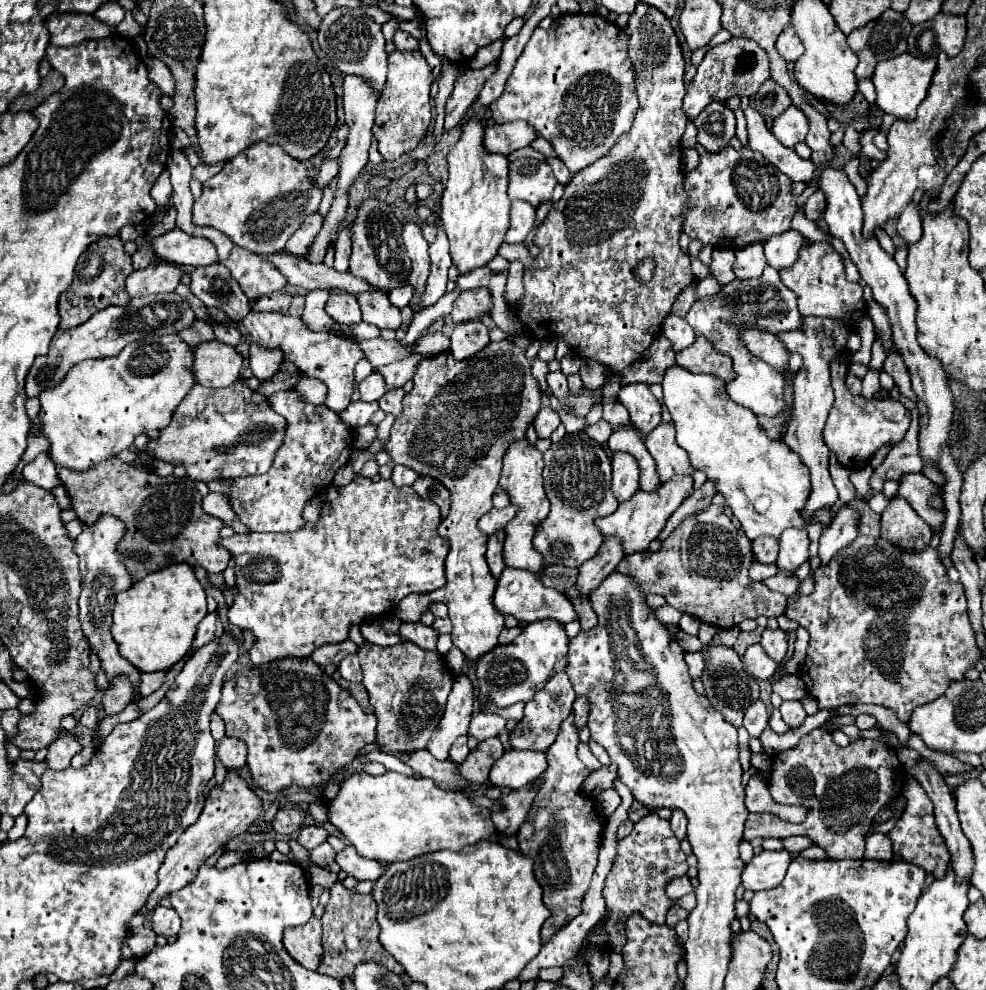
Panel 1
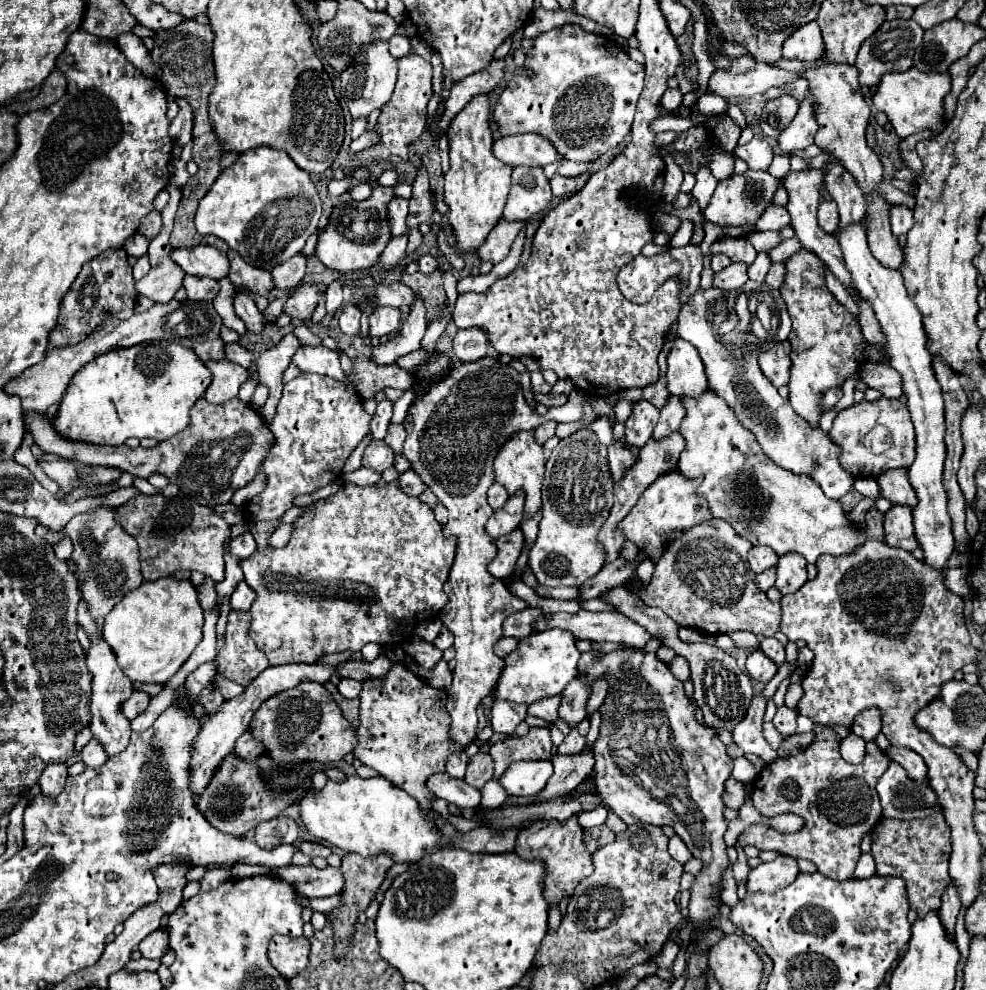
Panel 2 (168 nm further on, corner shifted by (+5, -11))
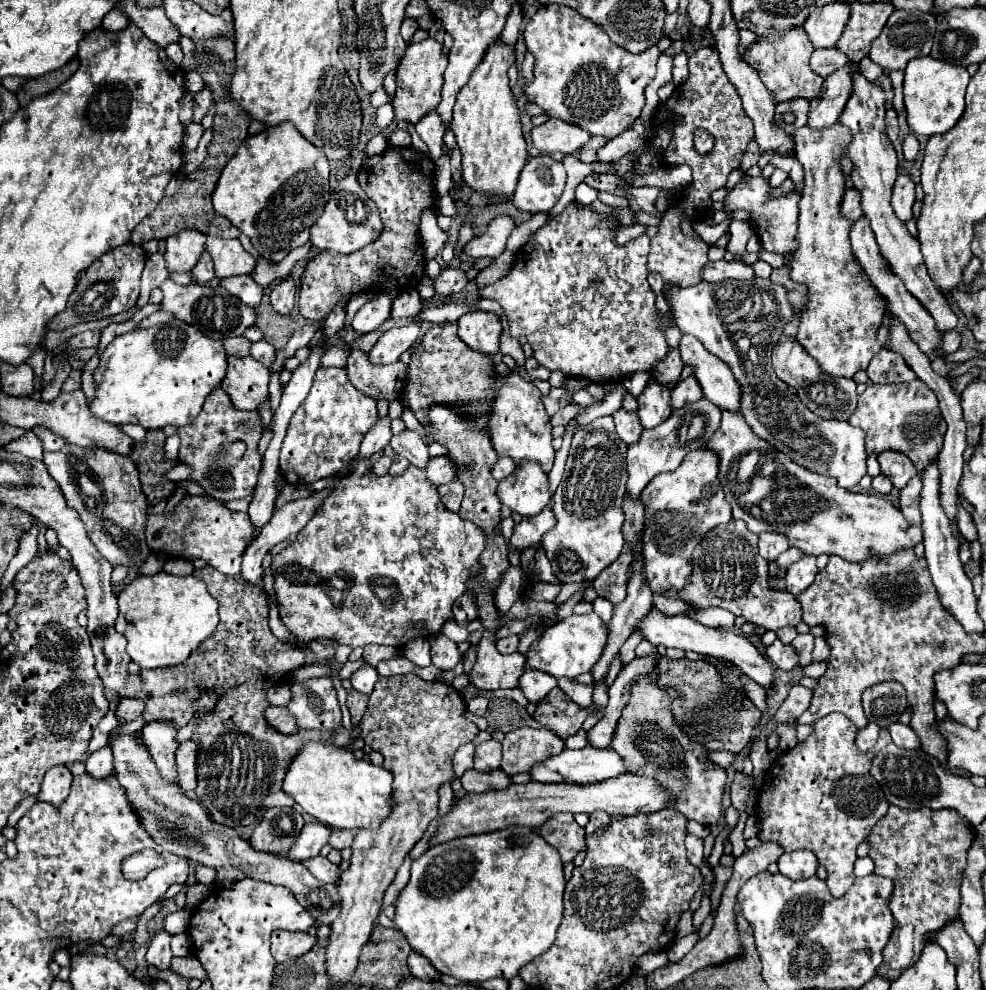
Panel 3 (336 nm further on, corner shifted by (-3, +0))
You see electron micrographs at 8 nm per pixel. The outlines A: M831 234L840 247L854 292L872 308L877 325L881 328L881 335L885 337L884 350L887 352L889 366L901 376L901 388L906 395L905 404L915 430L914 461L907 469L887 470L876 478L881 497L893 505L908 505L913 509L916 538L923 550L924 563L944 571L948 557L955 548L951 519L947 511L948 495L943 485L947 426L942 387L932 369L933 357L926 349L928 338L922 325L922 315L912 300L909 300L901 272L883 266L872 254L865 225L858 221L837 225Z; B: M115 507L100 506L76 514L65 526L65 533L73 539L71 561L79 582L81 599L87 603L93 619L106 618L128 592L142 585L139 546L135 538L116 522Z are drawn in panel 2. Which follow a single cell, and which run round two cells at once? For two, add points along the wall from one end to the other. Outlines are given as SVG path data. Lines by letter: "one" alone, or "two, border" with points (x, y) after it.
A: two, border (907, 469), (908, 481), (916, 496), (914, 509)
B: one

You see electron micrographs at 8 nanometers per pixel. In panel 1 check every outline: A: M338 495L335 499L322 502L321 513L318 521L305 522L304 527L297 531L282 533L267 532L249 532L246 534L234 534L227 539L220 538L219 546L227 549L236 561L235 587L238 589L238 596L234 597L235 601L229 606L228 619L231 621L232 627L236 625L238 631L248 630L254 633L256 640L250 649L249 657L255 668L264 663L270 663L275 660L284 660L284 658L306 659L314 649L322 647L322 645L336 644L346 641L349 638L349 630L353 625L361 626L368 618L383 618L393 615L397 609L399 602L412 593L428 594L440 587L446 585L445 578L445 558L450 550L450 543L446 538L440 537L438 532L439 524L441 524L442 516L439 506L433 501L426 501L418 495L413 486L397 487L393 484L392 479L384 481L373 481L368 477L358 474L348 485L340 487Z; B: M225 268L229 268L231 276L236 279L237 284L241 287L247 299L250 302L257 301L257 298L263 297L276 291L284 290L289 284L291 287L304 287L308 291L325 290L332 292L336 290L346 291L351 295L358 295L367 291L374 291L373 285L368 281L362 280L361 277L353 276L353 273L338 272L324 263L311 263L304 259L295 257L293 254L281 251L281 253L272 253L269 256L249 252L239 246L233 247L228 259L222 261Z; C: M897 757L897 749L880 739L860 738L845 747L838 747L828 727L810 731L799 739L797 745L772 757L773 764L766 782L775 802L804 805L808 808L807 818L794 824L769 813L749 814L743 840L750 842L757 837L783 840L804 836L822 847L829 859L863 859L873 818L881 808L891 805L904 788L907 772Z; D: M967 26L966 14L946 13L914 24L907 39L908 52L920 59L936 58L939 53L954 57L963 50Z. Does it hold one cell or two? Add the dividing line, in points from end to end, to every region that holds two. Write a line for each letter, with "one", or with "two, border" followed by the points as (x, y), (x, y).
A: one
B: two, border (267, 257), (278, 270), (288, 283)
C: one
D: one

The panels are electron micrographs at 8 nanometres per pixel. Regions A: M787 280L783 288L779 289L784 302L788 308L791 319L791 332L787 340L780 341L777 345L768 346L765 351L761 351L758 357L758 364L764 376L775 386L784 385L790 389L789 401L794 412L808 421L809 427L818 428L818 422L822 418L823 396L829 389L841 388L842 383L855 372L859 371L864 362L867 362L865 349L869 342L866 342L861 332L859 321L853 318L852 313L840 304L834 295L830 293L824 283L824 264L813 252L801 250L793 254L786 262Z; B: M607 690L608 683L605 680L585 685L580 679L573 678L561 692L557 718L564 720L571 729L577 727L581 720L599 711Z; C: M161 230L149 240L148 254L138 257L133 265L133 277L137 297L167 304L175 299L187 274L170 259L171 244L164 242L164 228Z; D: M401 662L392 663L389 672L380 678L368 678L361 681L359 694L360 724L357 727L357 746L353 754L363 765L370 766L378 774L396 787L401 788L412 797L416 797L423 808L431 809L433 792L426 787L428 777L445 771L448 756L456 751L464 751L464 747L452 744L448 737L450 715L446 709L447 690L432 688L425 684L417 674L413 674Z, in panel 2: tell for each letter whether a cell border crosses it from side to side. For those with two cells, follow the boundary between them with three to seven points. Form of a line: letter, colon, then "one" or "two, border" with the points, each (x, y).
A: two, border (787, 338), (790, 349), (788, 354), (790, 362), (787, 385)
B: two, border (591, 685), (588, 697), (584, 702), (584, 712), (587, 715)
C: two, border (147, 254), (150, 268), (142, 277), (135, 281)
D: one

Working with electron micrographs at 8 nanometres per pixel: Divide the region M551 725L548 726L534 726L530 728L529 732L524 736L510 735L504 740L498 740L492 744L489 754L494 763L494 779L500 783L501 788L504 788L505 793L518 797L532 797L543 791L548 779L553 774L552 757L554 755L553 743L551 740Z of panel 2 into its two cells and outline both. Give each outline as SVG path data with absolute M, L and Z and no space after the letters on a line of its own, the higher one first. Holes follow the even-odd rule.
M551 725L534 726L524 736L510 735L492 744L489 754L494 763L494 779L500 778L512 763L550 760L554 755Z
M522 760L508 766L497 781L509 795L532 797L543 791L552 774L553 764L550 760Z

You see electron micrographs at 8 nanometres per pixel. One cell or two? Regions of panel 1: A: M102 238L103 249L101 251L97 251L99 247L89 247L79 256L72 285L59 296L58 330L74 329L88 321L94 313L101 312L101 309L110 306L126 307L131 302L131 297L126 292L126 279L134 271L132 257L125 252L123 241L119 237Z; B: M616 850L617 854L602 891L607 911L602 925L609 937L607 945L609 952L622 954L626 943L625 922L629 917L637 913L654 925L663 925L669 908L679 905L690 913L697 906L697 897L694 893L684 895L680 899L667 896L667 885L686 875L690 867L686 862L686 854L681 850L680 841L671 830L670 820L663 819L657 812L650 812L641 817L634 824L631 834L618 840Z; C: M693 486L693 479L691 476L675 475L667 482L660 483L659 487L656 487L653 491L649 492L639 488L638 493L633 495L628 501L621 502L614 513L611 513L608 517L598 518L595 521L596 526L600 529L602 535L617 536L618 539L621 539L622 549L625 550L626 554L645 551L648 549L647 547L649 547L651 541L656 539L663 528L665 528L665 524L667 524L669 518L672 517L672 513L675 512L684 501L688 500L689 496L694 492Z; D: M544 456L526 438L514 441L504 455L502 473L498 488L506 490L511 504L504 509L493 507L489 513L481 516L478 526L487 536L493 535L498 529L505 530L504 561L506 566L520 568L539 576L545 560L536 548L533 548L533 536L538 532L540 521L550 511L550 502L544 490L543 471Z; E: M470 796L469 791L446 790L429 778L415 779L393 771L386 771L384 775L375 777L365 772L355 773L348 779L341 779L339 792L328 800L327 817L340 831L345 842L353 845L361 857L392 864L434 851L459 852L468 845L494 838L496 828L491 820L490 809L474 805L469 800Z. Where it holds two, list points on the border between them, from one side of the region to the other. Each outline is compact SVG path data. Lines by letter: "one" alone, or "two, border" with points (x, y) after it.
A: one
B: one
C: one
D: two, border (511, 504), (517, 506), (517, 511), (504, 528)
E: one

